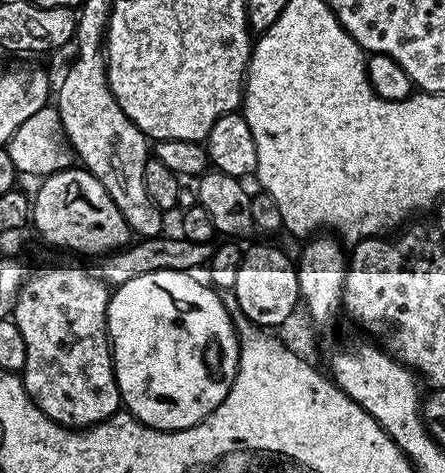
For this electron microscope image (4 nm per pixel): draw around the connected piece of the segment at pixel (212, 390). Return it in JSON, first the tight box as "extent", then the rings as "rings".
{"extent":[106,270,238,432],"rings":[[[152,270],[152,274],[140,274],[140,278],[132,278],[128,282],[117,285],[113,289],[110,305],[106,311],[106,331],[110,333],[110,346],[114,358],[114,377],[118,383],[118,392],[122,395],[121,407],[135,416],[141,424],[155,428],[161,432],[179,432],[191,428],[204,419],[228,394],[235,376],[238,374],[238,334],[234,330],[231,313],[226,313],[222,300],[217,291],[209,283],[197,280],[194,272],[180,270]]]}

